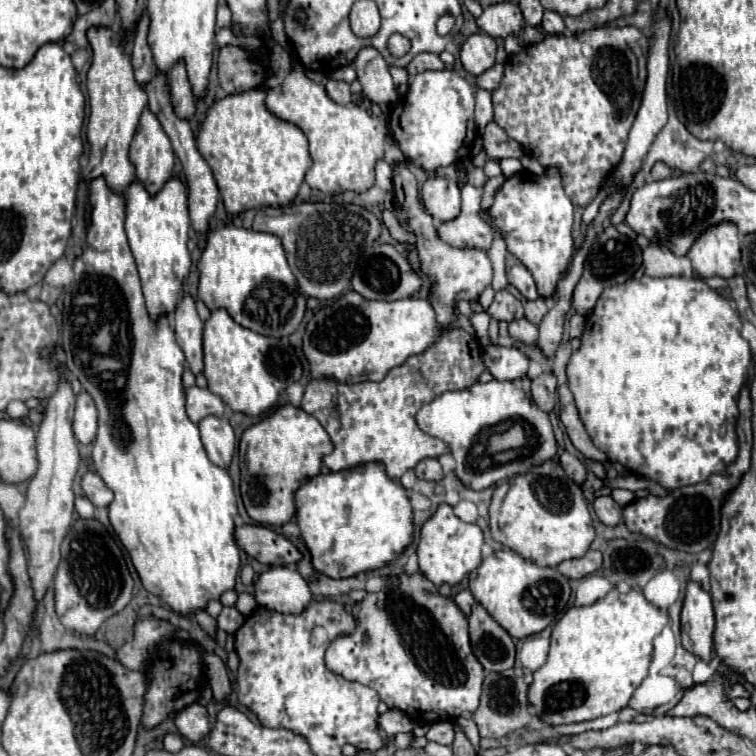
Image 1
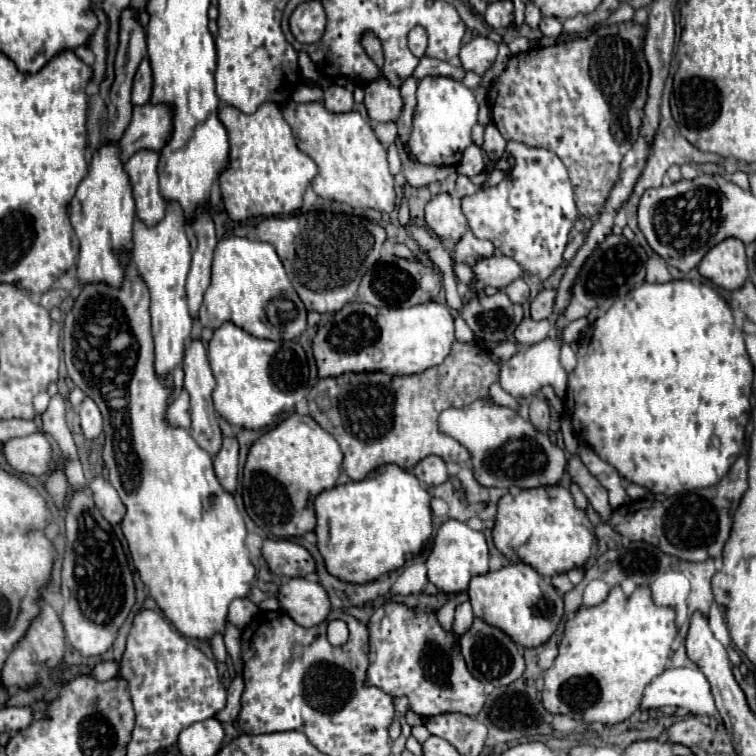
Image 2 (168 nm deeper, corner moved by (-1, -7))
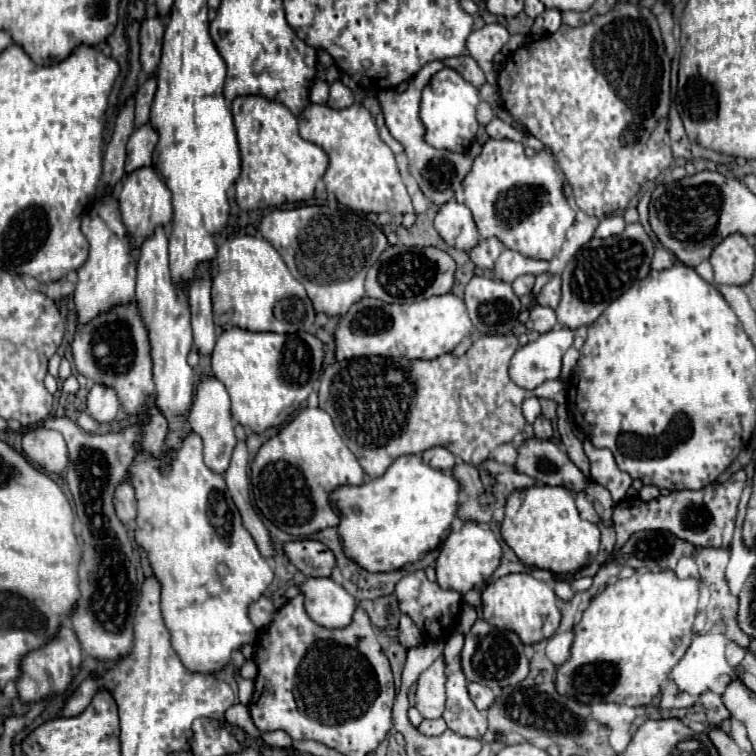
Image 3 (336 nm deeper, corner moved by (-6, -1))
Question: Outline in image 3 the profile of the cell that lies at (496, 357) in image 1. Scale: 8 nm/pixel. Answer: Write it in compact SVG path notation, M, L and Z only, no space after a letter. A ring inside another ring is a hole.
M555 327L537 341L521 347L511 363L509 377L523 389L535 389L549 379L561 377L561 357L573 345L573 331Z

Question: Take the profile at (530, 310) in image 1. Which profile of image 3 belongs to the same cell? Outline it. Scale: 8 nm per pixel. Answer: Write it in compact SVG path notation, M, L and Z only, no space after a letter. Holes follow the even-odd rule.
M553 275L553 277L545 283L545 287L541 289L541 293L537 295L537 303L555 309L557 303L559 303L559 299L561 299L561 277L559 277L559 275Z

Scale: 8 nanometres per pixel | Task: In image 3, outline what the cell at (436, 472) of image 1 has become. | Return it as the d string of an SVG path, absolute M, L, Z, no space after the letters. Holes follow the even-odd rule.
M431 447L423 453L423 461L435 469L441 469L441 471L451 471L453 465L455 465L455 457L453 453L449 453L449 449L445 447Z

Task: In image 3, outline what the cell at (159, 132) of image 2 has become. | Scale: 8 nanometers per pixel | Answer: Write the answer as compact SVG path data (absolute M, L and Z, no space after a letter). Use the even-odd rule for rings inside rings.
M143 125L139 127L127 143L127 165L125 171L133 173L145 165L151 165L151 157L153 157L153 147L157 143L157 133L155 129L151 129L151 125Z

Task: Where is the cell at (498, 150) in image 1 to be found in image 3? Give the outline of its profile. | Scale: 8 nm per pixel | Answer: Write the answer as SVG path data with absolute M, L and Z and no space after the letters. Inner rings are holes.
M495 117L489 125L487 125L487 135L491 139L511 139L511 141L519 141L523 145L529 145L527 137L523 137L517 129L513 129L511 125L507 125L505 121L501 121L499 117Z

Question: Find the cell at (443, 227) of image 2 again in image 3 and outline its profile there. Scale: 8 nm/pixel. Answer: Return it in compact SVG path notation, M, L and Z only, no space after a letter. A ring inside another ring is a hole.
M449 201L439 209L435 229L443 241L455 249L469 251L479 241L479 233L469 209L457 201Z

